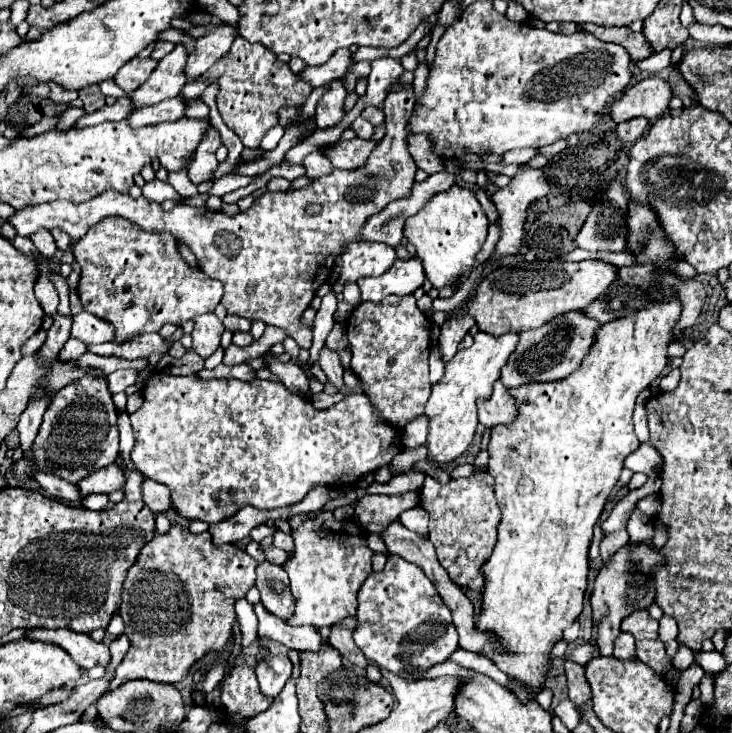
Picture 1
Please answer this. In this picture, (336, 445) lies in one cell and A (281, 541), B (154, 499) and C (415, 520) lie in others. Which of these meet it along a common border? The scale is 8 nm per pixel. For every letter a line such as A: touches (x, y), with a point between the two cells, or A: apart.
A: apart
B: touches (163, 485)
C: apart

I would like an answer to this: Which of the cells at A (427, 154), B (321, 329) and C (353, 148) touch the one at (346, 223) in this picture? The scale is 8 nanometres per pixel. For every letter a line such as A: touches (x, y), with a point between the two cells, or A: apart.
A: touches (410, 153)
B: touches (312, 337)
C: touches (358, 167)

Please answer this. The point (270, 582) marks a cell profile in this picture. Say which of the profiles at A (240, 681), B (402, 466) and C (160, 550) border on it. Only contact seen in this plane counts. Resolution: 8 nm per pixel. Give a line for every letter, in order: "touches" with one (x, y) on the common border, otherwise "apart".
A: apart
B: apart
C: touches (255, 573)

